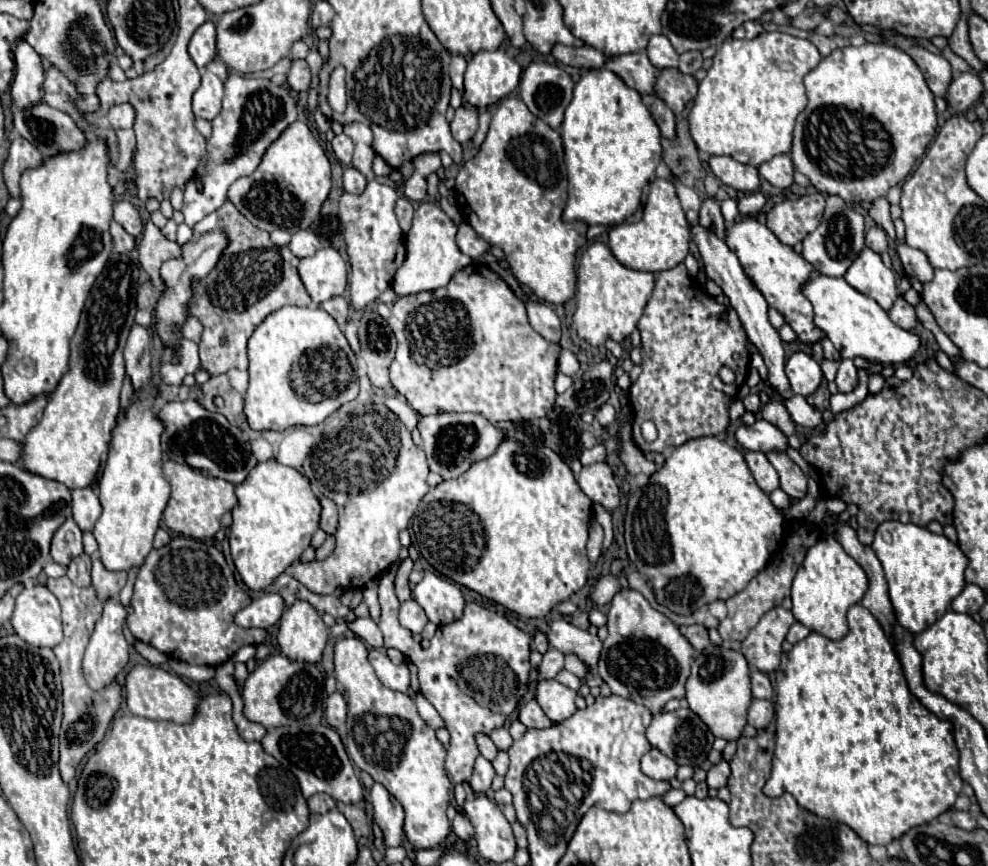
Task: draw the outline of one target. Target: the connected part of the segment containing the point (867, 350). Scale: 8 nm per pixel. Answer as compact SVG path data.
M815 275L803 287L803 293L813 305L815 325L827 333L843 359L863 357L881 365L903 365L919 351L919 335L897 327L875 299L859 293L845 279Z

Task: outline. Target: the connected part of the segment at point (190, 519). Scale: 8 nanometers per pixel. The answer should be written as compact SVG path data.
M165 461L163 473L171 485L171 499L163 511L165 527L169 527L171 531L183 537L193 537L193 539L213 537L221 527L221 517L237 505L233 485L225 479L203 477L197 469L189 465L181 465L177 461Z

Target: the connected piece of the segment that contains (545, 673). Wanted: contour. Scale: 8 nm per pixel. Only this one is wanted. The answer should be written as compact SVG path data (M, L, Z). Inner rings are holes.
M549 649L545 655L543 655L543 661L539 665L539 677L541 679L553 679L561 669L563 669L563 661L565 661L565 655L557 649Z

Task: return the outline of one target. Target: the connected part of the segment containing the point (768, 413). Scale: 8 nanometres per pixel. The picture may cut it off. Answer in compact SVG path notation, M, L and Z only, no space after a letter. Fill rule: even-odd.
M771 399L771 401L763 407L761 413L763 413L763 419L765 419L765 421L773 423L775 427L779 427L787 437L797 433L797 431L795 431L795 423L793 423L793 419L791 419L791 415L789 415L789 411L787 411L787 407L785 407L783 401Z

